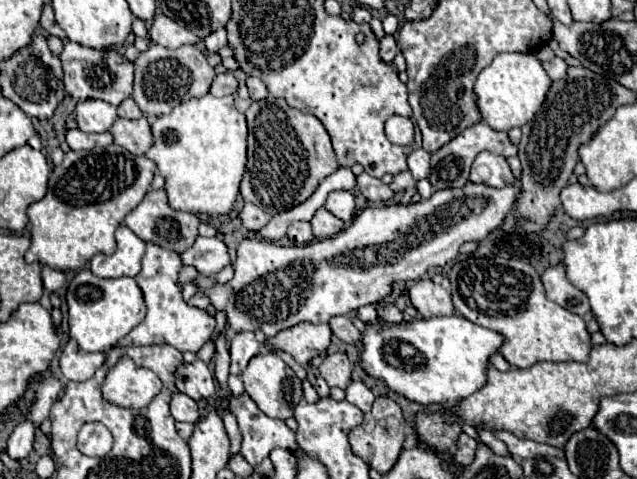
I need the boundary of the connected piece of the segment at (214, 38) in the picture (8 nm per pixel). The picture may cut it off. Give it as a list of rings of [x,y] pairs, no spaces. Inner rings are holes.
[[[221,28],[217,32],[211,32],[211,36],[207,36],[203,40],[207,52],[219,52],[223,46],[227,46],[227,32]]]

